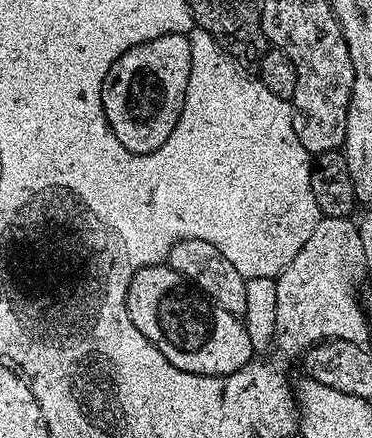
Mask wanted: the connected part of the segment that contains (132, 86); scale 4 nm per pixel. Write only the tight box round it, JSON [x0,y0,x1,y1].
[101,34,190,154]

